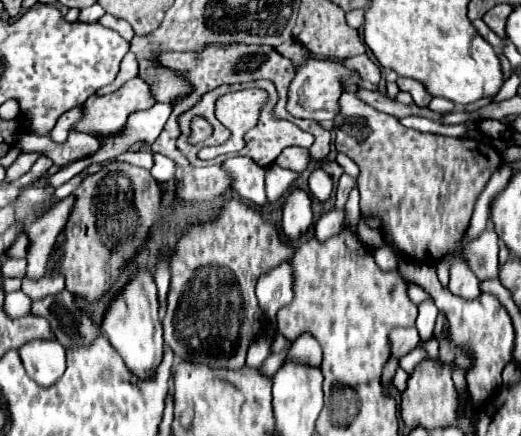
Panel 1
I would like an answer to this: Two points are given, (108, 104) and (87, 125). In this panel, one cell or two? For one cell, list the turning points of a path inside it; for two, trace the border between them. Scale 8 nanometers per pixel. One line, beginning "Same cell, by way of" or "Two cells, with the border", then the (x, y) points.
Same cell, by way of (97, 112)

